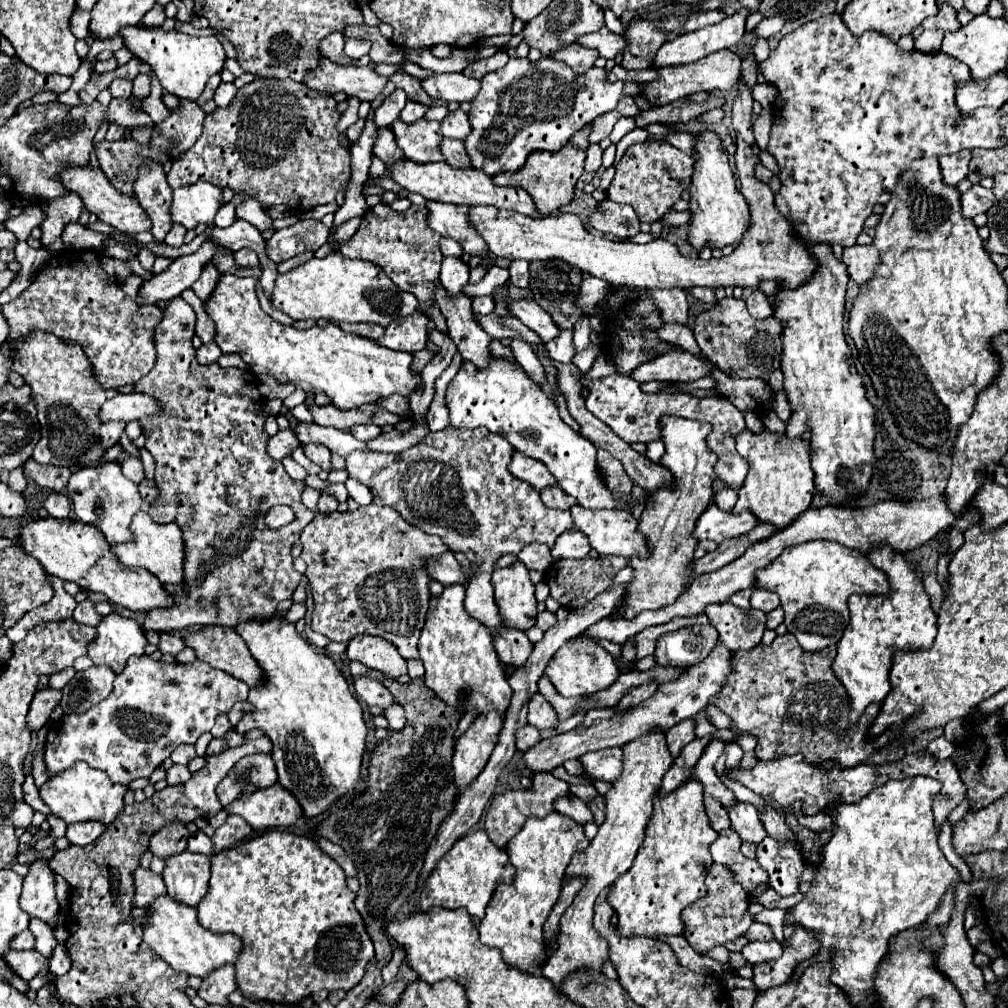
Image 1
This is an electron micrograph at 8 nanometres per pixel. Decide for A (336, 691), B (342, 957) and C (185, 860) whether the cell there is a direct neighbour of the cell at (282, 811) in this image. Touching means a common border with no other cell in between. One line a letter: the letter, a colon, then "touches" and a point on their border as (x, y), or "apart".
A: touches (293, 795)
B: touches (269, 829)
C: apart

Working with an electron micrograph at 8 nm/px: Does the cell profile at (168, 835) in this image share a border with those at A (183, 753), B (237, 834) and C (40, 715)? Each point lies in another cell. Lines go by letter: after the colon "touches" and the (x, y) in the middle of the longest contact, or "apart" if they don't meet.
A: apart
B: apart
C: apart

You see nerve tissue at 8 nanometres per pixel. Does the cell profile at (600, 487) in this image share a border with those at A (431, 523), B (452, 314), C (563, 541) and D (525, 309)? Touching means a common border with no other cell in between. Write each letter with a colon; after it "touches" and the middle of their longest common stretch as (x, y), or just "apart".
A: touches (488, 430)
B: touches (476, 365)
C: apart
D: apart

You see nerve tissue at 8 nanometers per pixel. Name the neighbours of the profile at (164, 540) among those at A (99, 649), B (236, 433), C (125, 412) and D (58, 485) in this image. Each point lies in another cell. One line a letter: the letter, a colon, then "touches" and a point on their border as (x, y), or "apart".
A: apart
B: touches (181, 537)
C: apart
D: apart

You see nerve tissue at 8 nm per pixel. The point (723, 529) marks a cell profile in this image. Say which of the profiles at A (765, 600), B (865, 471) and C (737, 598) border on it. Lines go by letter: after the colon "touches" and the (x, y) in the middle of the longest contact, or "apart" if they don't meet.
A: apart
B: apart
C: apart

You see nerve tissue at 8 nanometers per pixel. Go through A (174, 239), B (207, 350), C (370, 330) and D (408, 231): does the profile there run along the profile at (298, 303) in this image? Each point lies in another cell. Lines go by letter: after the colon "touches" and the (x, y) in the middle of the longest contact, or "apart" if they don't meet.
A: apart
B: apart
C: touches (362, 322)
D: touches (383, 273)

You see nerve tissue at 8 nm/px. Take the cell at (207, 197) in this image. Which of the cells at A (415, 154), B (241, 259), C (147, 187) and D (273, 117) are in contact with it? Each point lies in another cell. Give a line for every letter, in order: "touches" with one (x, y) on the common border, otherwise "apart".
A: apart
B: apart
C: touches (168, 207)
D: touches (198, 181)

